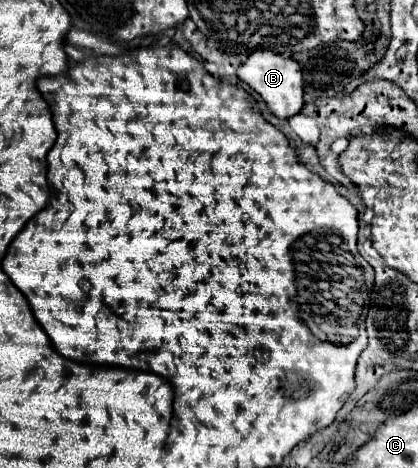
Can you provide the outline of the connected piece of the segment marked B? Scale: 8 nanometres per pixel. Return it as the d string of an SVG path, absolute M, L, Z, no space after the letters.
M257 50L249 56L245 64L239 66L237 76L241 82L251 86L267 104L271 114L277 118L291 118L301 112L303 108L303 80L301 80L301 68L293 58L283 58L267 50Z

